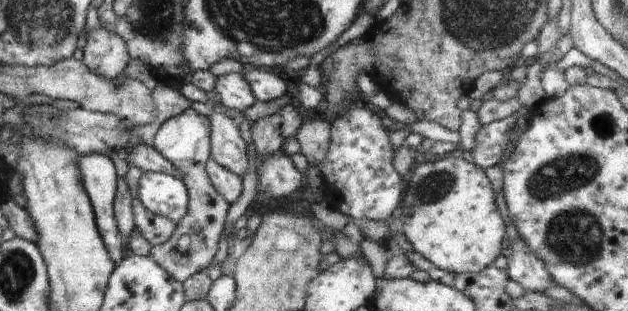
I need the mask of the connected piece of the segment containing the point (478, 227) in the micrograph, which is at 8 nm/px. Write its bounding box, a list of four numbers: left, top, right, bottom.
[399,154,506,274]

